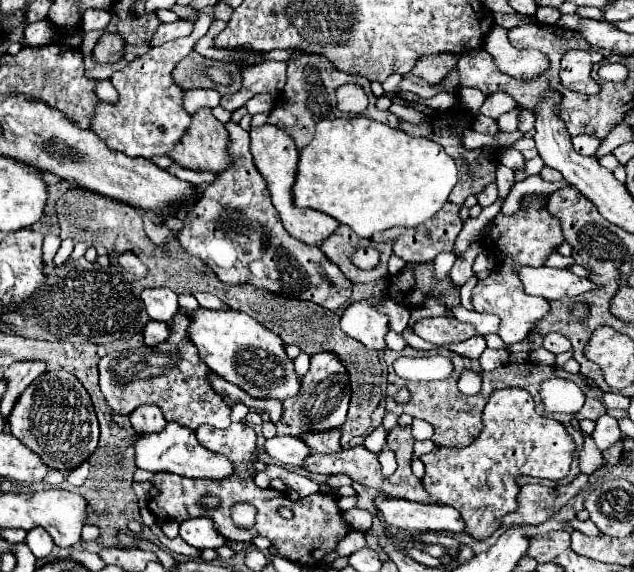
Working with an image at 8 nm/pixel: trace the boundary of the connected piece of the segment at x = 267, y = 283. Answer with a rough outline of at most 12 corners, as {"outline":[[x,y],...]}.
{"outline":[[233,121],[231,165],[181,247],[223,283],[345,307],[351,281],[285,231]]}

